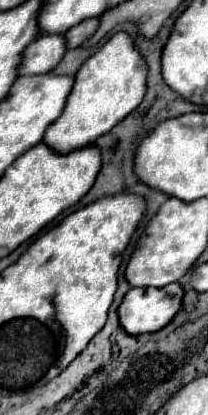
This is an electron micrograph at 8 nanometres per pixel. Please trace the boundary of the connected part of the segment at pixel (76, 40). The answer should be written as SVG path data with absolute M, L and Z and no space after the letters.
M92 19L92 21L82 21L80 25L72 27L68 33L64 33L64 39L66 39L66 47L68 49L76 49L78 45L82 45L84 39L88 39L98 27L98 19Z

